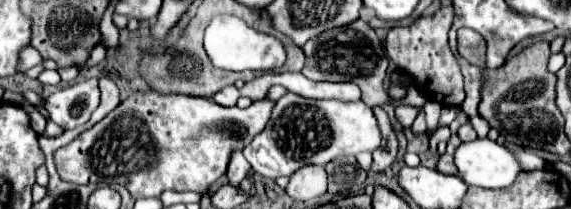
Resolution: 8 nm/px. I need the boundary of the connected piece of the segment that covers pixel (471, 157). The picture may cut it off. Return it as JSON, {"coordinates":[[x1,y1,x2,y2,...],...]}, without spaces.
{"coordinates":[[489,138,461,144,455,150,455,166,465,184,481,188,507,188,523,172,513,152]]}

